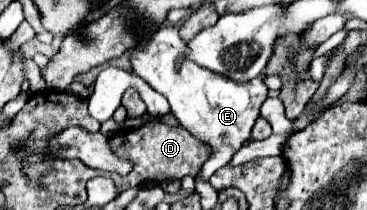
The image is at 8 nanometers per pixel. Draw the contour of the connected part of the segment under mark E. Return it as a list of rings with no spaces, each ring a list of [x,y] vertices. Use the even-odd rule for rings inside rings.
[[[179,24],[161,26],[147,34],[149,38],[139,48],[131,50],[131,62],[133,72],[169,100],[171,112],[175,114],[179,124],[195,138],[211,146],[211,154],[199,174],[203,180],[207,180],[213,172],[229,164],[233,154],[251,140],[251,128],[259,118],[261,104],[267,98],[267,86],[263,84],[263,76],[257,76],[249,82],[233,82],[231,78],[213,74],[211,70],[205,70],[191,60],[185,60],[181,64],[181,70],[177,70],[175,60],[185,52],[187,46],[179,36],[179,28]]]

